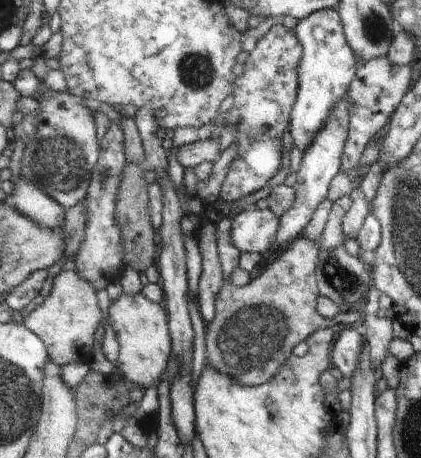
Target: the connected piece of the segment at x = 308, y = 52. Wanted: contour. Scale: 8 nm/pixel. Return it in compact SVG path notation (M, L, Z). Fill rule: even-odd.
M323 9L304 18L293 29L302 46L302 58L298 64L298 93L292 108L290 134L294 145L306 152L312 146L316 134L320 134L324 122L328 122L334 106L347 98L350 82L357 72L357 59L344 36L340 16L335 9Z

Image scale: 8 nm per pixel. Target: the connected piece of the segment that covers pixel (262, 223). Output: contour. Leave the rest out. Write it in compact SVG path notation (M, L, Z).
M254 207L239 211L231 219L230 244L241 253L258 253L269 256L272 240L280 226L278 217L269 209L259 210Z

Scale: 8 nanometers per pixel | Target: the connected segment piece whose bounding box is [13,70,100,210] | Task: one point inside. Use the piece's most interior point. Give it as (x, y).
(61, 159)

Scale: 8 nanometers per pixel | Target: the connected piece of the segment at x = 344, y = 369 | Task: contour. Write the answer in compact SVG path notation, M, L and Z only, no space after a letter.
M354 328L337 332L331 348L331 365L338 368L344 377L351 377L356 372L360 352L364 352L364 341L365 338Z

